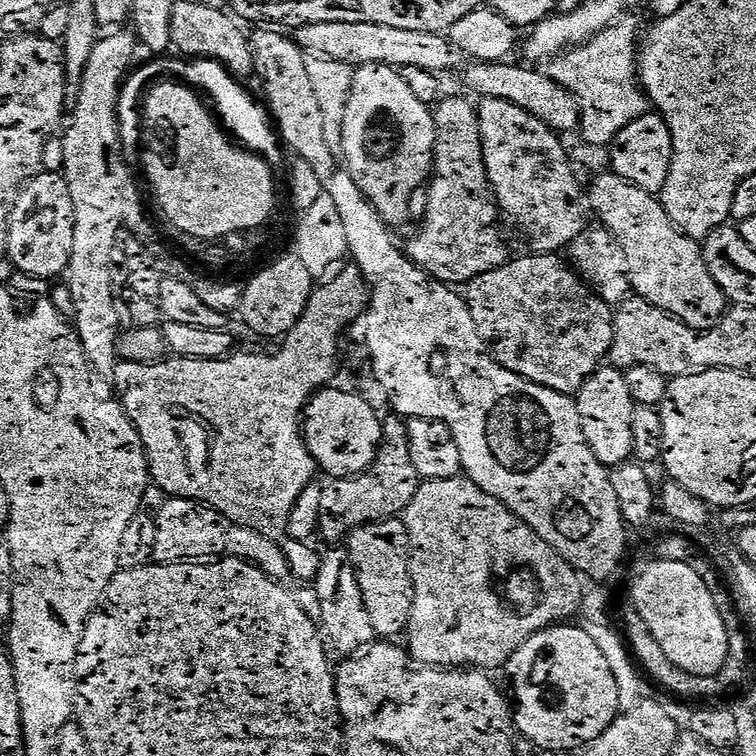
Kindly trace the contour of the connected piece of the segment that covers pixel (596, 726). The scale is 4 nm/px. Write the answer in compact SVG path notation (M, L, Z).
M565 622L534 634L534 638L525 642L506 665L506 673L512 679L510 696L514 701L516 731L539 751L560 752L581 748L602 735L621 714L618 682L614 674L610 674L606 654L598 650L598 642L594 642L583 627L572 626Z

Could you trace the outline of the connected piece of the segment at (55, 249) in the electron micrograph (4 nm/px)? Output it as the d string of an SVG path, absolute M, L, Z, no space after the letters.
M41 170L32 181L24 185L20 191L18 202L12 211L8 223L8 251L7 259L12 259L12 264L20 272L28 276L37 276L40 280L48 280L51 276L63 277L68 270L71 258L74 237L74 205L70 198L70 189L63 175L59 172L45 172Z

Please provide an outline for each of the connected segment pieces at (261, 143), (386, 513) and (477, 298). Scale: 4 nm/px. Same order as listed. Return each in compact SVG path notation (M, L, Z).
M158 56L152 62L156 72L167 74L172 80L180 81L201 93L206 92L214 102L215 111L223 124L223 127L237 140L247 151L265 159L269 165L277 166L284 160L281 141L274 131L273 121L269 113L263 107L260 108L244 93L243 88L228 72L227 67L215 60L196 58L189 60L178 56Z
M392 414L383 421L384 433L376 460L362 474L345 480L329 479L321 490L318 522L319 535L332 542L344 542L356 528L364 524L378 524L382 520L399 517L410 506L414 494L420 489L422 478L411 458L408 425L401 417Z
M527 254L509 259L507 264L498 266L498 270L490 270L490 274L478 274L466 285L466 299L470 314L474 314L474 326L478 326L478 334L482 334L485 344L488 345L492 356L503 368L518 374L523 380L534 382L538 386L546 386L550 390L562 393L563 396L575 397L576 393L582 390L582 386L589 380L595 372L609 359L612 343L614 342L614 315L613 305L607 304L603 298L597 296L592 288L588 286L577 275L575 271L565 261L560 261L561 257L556 254Z

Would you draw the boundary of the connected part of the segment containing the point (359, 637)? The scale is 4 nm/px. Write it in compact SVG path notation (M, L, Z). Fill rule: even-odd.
M347 547L333 548L336 549L329 556L325 555L321 559L314 581L316 604L320 607L318 624L333 649L336 647L340 654L351 654L357 648L367 648L377 639L377 634L370 622L370 614L366 611L366 602L362 602L362 586L358 586L356 567L348 557Z

